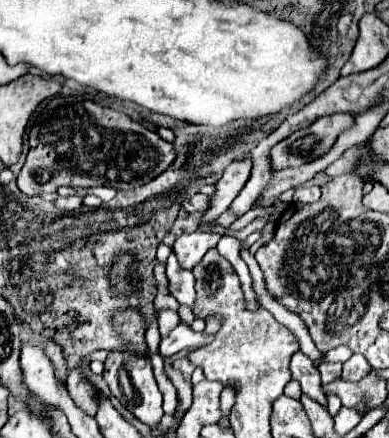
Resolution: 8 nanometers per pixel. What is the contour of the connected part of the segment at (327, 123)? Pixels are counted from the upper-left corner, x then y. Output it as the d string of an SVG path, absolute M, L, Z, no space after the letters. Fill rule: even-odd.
M352 114L322 116L314 124L280 140L268 152L272 168L284 170L324 156L338 138L338 134L350 126L350 120L354 120Z

